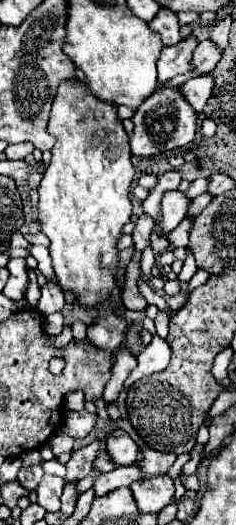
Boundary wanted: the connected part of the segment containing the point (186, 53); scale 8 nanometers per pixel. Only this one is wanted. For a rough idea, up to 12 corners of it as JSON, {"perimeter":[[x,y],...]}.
{"perimeter":[[190,35],[180,45],[162,49],[158,81],[190,71],[198,41]]}

